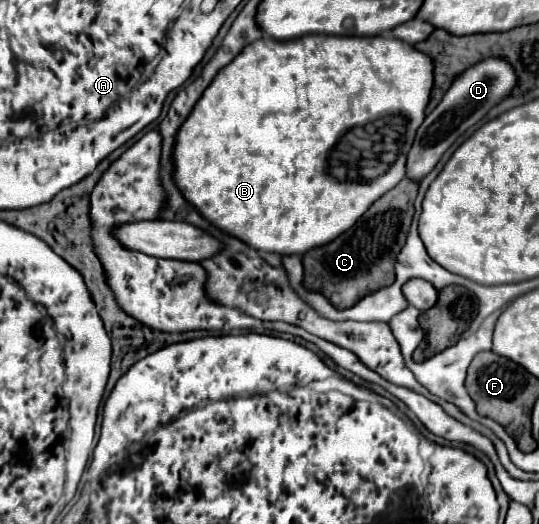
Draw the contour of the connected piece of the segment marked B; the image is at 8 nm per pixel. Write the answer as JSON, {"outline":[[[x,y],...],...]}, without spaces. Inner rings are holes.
{"outline":[[[306,35],[294,41],[274,41],[274,39],[258,39],[250,43],[226,69],[220,69],[202,97],[196,101],[194,109],[186,117],[184,125],[180,125],[174,147],[172,147],[172,179],[184,199],[192,203],[198,213],[210,221],[220,231],[242,239],[246,245],[254,245],[254,249],[278,255],[304,255],[306,251],[330,243],[338,233],[344,233],[354,225],[366,209],[382,197],[382,193],[390,191],[398,181],[404,179],[406,153],[414,141],[416,129],[424,121],[424,111],[430,101],[430,89],[434,85],[432,77],[432,59],[412,45],[388,37],[336,37],[336,35]]]}

